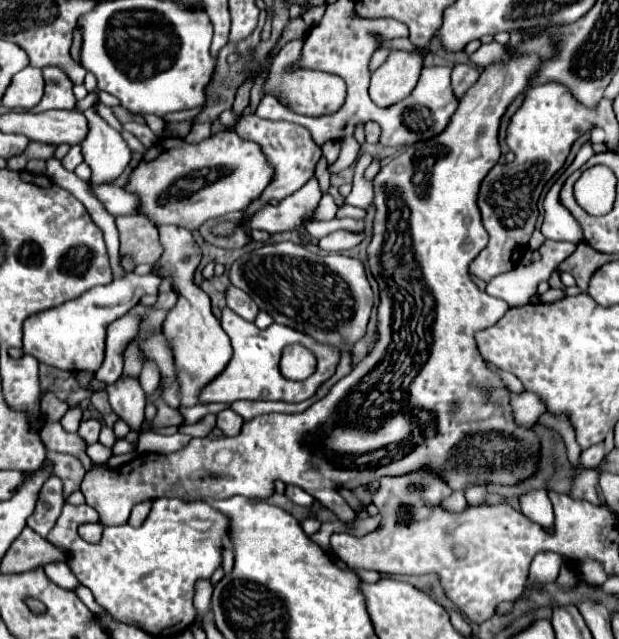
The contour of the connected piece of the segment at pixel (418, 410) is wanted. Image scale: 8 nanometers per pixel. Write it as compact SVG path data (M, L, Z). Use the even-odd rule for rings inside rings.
M548 35L534 37L514 51L514 59L506 65L492 65L482 71L480 79L460 99L448 127L428 139L410 145L402 155L392 159L374 177L374 233L368 245L368 269L374 275L380 289L378 305L378 341L370 355L362 359L350 375L340 379L330 393L314 403L300 415L260 415L244 423L240 435L220 439L192 439L184 449L158 455L140 453L130 463L118 469L90 469L82 481L80 491L86 497L86 505L94 507L100 520L78 528L79 535L87 542L100 541L105 526L128 523L130 511L144 499L158 497L182 497L182 499L228 499L242 495L246 499L264 499L274 491L274 479L286 485L298 485L316 497L322 505L332 509L340 521L352 525L356 512L338 495L336 487L360 487L386 475L404 475L424 465L442 475L456 491L466 483L508 483L514 485L534 473L538 461L538 441L528 429L514 425L508 407L506 385L486 367L478 353L474 333L494 325L510 309L504 299L490 297L480 291L470 279L470 261L486 247L488 233L480 225L480 211L476 205L476 193L484 175L498 163L502 151L498 145L498 125L510 101L524 91L528 77L536 71L542 59L554 53L552 39ZM410 435L416 435L412 451L392 451L404 443ZM220 449L232 451L232 461L220 465L214 457Z

